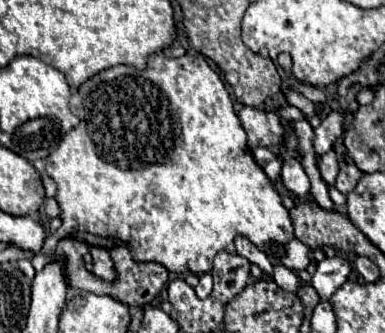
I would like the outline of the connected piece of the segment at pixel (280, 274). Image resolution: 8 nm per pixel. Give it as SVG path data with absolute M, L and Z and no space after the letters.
M281 263L273 265L273 281L281 289L285 289L285 291L297 291L299 289L299 277L297 277L297 273L291 271L291 269L287 269Z

